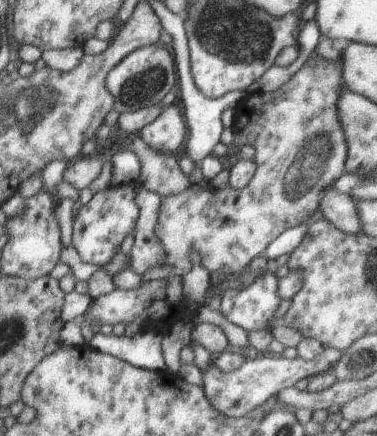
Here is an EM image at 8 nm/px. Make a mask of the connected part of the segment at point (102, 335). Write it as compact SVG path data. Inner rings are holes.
M109 329L93 334L87 344L98 352L126 360L132 366L146 370L166 370L162 355L162 334L153 330L138 330L133 336L114 336Z

